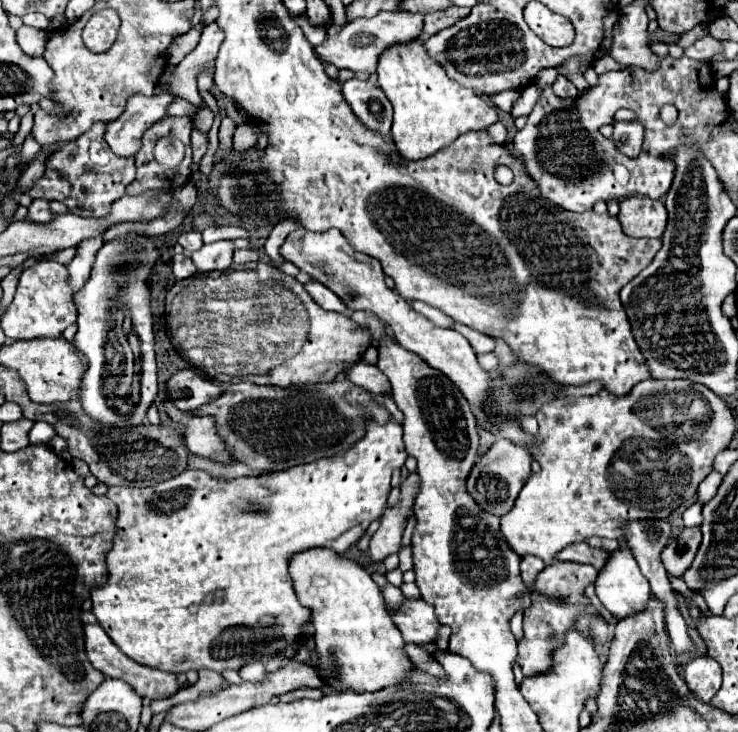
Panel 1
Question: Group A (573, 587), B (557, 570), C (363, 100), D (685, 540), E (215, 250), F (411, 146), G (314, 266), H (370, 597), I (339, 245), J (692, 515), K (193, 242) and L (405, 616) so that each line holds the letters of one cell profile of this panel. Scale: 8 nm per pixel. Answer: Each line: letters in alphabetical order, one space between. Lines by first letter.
A B
C
D
E
F
G I
H
J
K
L

